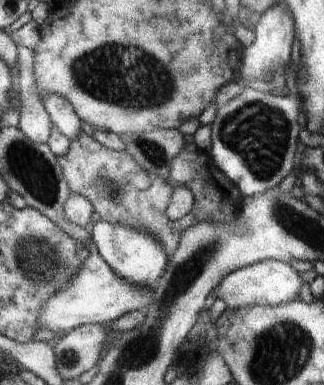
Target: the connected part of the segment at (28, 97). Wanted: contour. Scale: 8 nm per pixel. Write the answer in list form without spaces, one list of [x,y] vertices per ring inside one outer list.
[[[16,44],[16,48],[18,48],[18,68],[17,68],[17,77],[19,84],[19,95],[18,100],[20,100],[20,104],[22,107],[20,108],[19,114],[19,123],[18,128],[32,141],[47,144],[48,137],[52,132],[52,121],[44,108],[42,99],[38,96],[38,92],[36,92],[36,82],[34,82],[34,55],[33,50],[23,45]]]

